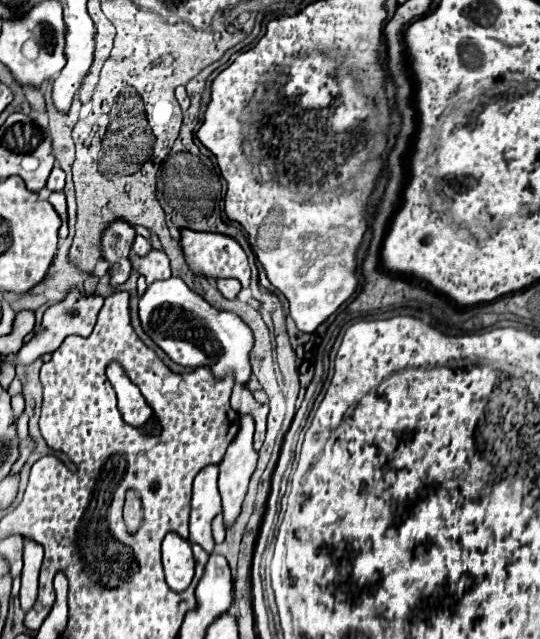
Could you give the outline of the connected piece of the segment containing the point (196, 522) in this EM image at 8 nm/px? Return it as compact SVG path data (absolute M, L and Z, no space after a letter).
M218 465L204 467L194 479L192 511L190 511L190 541L202 545L208 553L214 549L212 519L222 511L218 493Z

